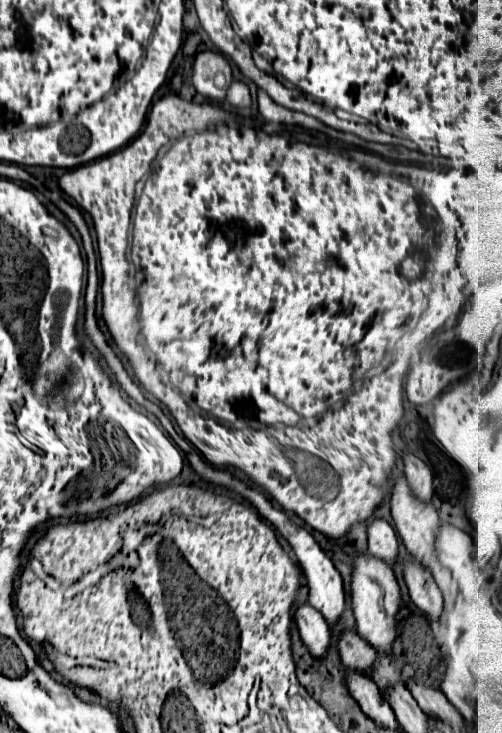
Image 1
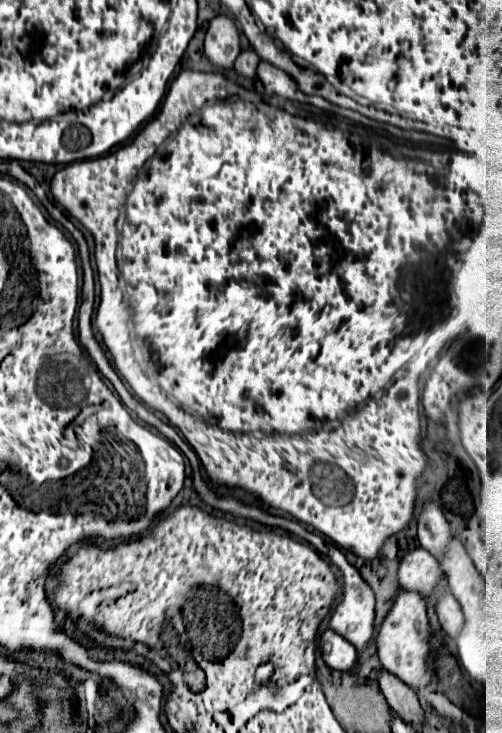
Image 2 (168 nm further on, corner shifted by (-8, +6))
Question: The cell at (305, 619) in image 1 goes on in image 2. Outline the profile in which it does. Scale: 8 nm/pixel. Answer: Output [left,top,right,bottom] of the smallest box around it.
[320,630,358,672]

